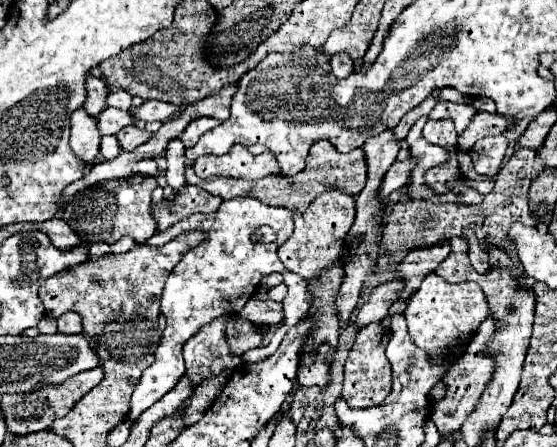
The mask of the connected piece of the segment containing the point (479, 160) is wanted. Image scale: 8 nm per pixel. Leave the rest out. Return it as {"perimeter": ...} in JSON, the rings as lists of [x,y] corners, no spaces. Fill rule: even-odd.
{"perimeter":[[[501,134],[501,136],[481,138],[469,150],[469,156],[473,160],[473,166],[475,166],[477,174],[487,176],[487,178],[495,178],[499,174],[505,152],[507,152],[507,138]]]}

